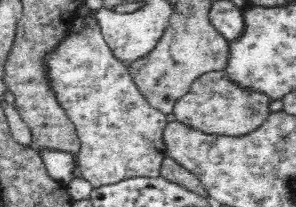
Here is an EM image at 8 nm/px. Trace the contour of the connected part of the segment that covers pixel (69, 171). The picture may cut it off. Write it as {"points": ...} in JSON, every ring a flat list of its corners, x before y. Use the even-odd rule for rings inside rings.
{"points":[[43,147,37,153,42,158,49,177,55,181,67,184,78,175,75,153,49,147]]}

